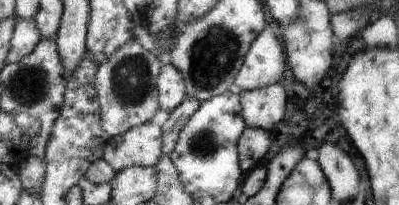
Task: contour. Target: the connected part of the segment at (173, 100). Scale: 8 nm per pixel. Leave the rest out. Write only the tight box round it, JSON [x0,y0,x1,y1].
[159,63,187,112]

